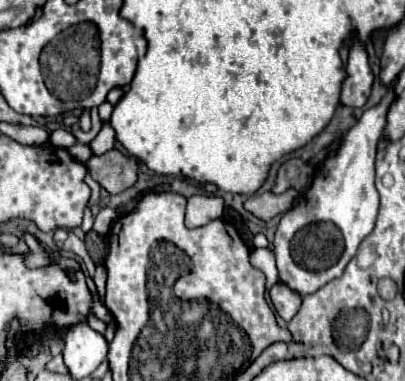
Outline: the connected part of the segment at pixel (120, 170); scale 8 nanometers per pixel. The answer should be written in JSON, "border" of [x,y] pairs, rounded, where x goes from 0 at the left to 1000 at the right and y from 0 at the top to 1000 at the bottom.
{"border":[[[284,388],[249,409],[220,415],[210,436],[230,472],[240,472],[269,509],[294,509],[338,478],[338,420]]]}

